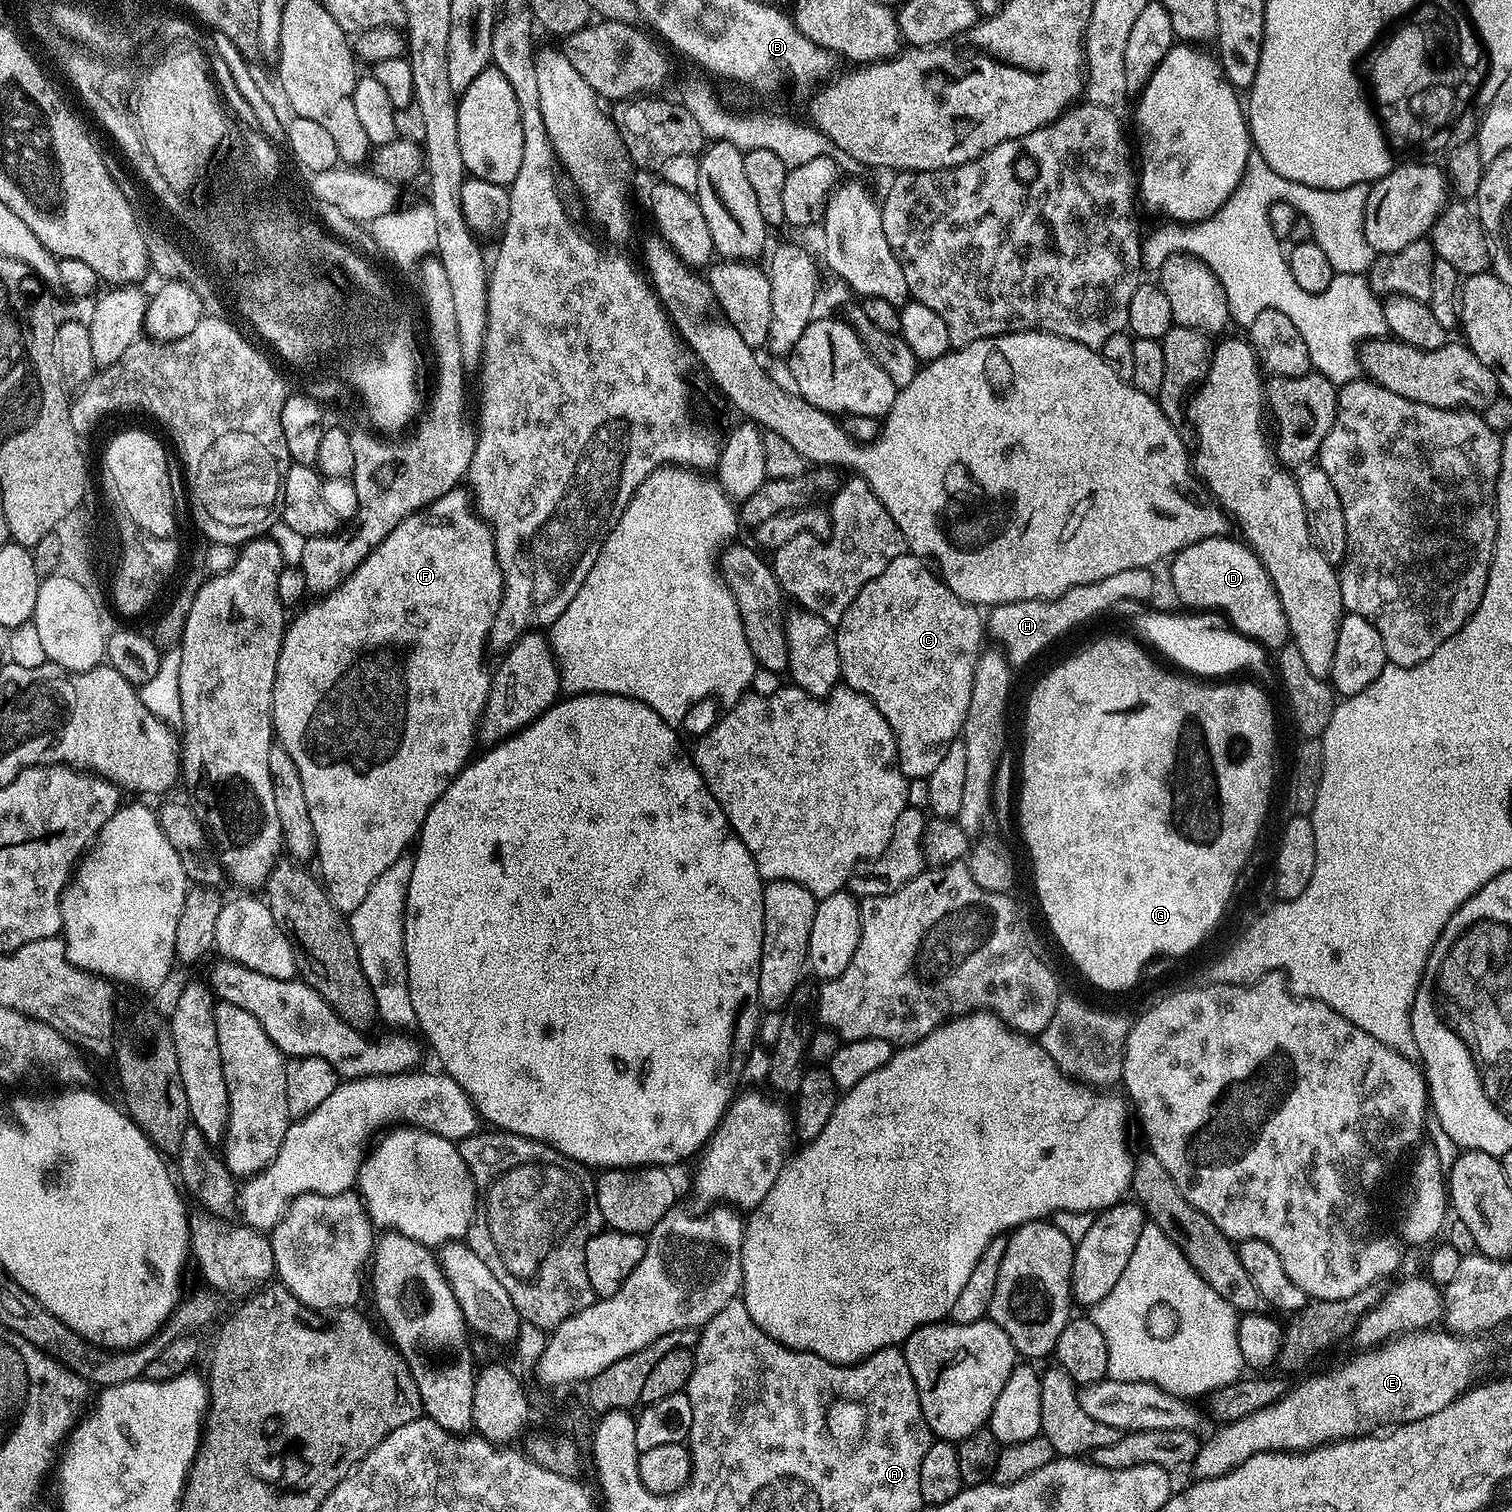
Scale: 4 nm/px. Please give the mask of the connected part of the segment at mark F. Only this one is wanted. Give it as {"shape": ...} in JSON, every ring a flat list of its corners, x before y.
{"shape":[[458,486,454,490,450,490,442,498,438,498,432,504,427,504,420,512,415,512,414,515,408,516,402,522,398,522,398,526,394,526,394,530,390,530,390,534,383,542,367,556,363,562,356,567,351,576,336,588,335,592,329,592,325,595,318,604,313,608,308,609,298,620,287,625,284,633,284,641,280,647,280,657,276,663,276,683,272,686,272,731,274,740,277,745,285,748,290,754,291,761,297,767,298,775,302,780,303,793,306,794,307,805,310,810,310,819,313,822,314,834,316,835,316,853,315,859,320,860,320,872,318,871,319,879,322,881,330,898,330,902,341,914,349,914,357,910,361,905,363,898,370,891,370,886,374,885,375,879,388,866,393,865,394,860,403,852,409,851,410,845,419,837,420,827,424,824,426,814,430,810,430,806,434,806,434,802,438,802,438,798,448,789,450,782,460,773,464,767,473,759,474,751,472,752,472,743,475,745,478,740,478,721,480,713,484,711,484,703,488,697,488,681,490,679,489,669,484,669,484,662,481,659,482,650,488,636,488,632,492,628,492,619,496,616,496,611,500,605,500,598,503,592,503,580,500,574,500,567,496,562,496,551,493,546,492,530,476,515,473,503,470,501,470,496,463,487]]}

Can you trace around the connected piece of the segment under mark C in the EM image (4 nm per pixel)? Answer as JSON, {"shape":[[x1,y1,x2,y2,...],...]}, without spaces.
{"shape":[[905,554,894,558,878,578,870,578,858,590,854,602,835,625,843,683,878,706,896,739,896,763,909,781,923,781,934,774,942,754,963,733,970,690,974,690,974,670,982,651,980,639,986,636,980,612,977,605,968,604,947,588,921,557]]}

